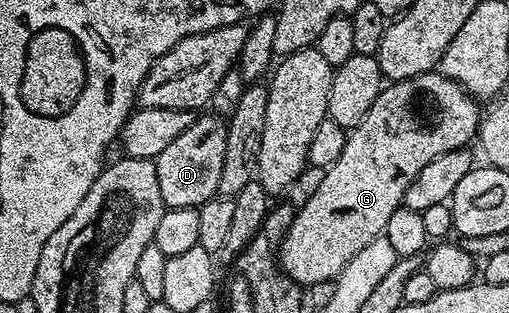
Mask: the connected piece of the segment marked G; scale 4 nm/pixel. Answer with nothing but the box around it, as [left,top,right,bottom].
[279,69,483,288]

